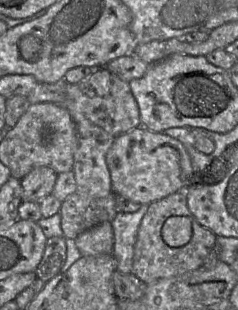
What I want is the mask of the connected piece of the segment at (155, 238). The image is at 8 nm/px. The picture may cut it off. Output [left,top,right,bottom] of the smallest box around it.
[132,191,217,284]

